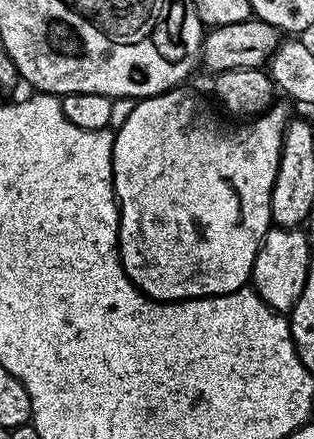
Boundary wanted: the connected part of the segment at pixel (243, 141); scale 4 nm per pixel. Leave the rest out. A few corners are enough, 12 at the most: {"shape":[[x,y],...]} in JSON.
{"shape":[[185,88],[116,127],[117,251],[157,302],[230,294],[291,115]]}

